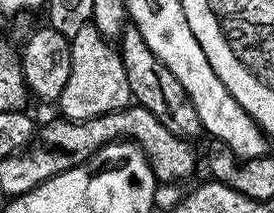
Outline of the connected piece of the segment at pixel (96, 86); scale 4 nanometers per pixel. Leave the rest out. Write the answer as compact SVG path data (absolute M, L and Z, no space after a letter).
M91 25L78 29L78 33L74 33L70 42L70 81L66 81L66 89L62 89L60 94L59 114L67 120L84 120L128 107L133 98L119 50Z

